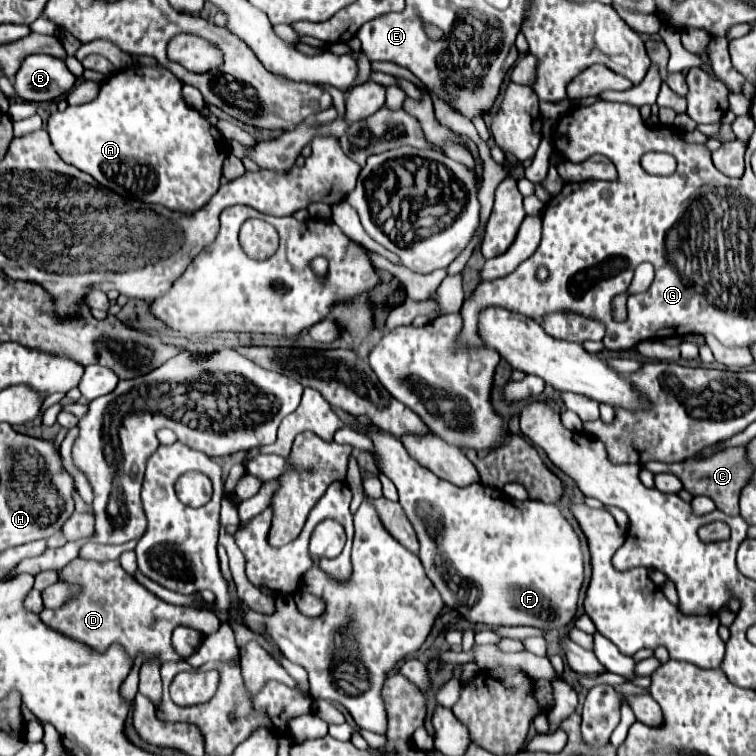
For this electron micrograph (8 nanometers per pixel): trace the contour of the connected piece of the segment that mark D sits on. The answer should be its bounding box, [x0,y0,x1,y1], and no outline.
[39,558,221,662]

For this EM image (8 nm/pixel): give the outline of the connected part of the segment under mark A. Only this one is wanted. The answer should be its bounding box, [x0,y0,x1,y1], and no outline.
[47,66,229,212]

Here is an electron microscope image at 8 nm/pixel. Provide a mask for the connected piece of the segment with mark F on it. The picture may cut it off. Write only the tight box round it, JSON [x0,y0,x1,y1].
[369,430,583,630]

